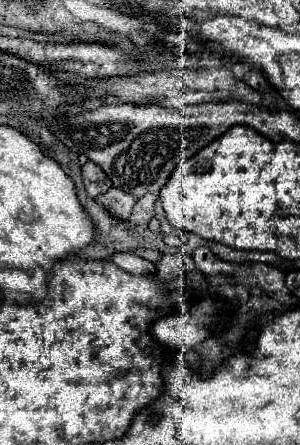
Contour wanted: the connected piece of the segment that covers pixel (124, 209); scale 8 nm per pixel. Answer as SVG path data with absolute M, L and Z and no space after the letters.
M110 188L108 192L100 194L100 196L96 198L96 202L104 204L104 206L108 208L108 212L114 214L116 218L128 220L136 198L134 198L132 194L128 194L128 192L124 192L124 190L120 190L120 188Z

